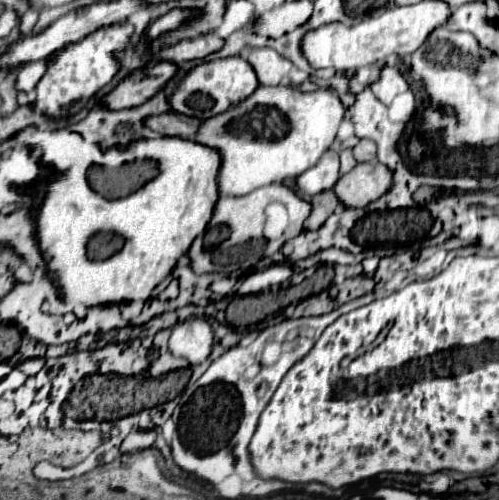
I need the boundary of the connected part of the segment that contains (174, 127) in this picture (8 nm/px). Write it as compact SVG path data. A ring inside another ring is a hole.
M164 112L158 116L148 116L144 118L144 126L162 134L162 136L174 136L174 138L194 138L196 130L198 130L200 120L196 118L188 118L184 114L176 114L176 112Z

